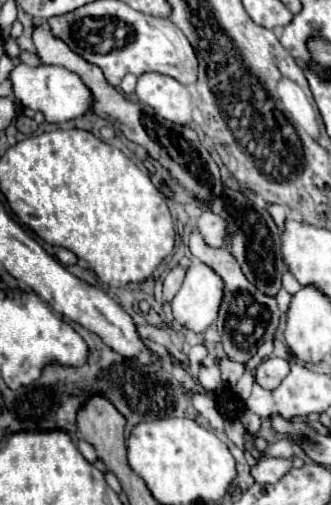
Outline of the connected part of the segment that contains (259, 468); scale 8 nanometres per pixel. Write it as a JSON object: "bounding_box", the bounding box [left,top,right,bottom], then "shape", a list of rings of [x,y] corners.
{"bounding_box":[252,458,292,484],"shape":[[[260,458],[258,464],[252,468],[252,476],[260,484],[272,484],[278,482],[288,470],[292,460],[284,458]]]}

